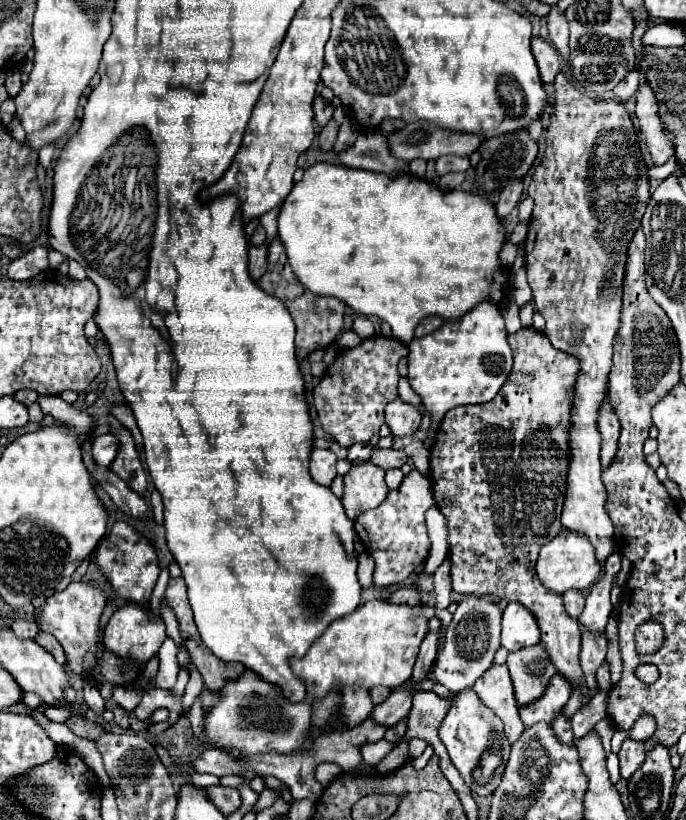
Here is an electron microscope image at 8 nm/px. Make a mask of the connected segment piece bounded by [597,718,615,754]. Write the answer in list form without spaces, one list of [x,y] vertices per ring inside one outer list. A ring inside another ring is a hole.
[[[605,718],[603,722],[597,724],[597,732],[599,732],[601,740],[603,740],[603,748],[605,748],[605,752],[609,754],[609,752],[611,752],[611,736],[613,736],[613,732],[615,732],[613,722],[611,722],[609,718]]]

